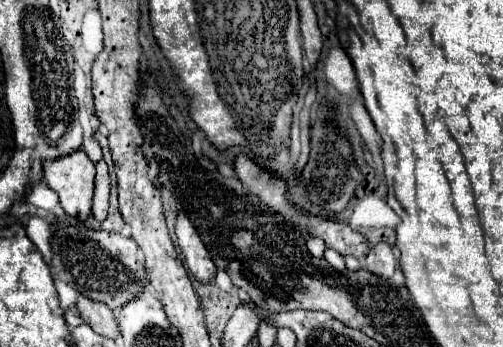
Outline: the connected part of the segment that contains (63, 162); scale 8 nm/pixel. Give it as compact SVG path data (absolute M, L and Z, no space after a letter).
M83 149L71 151L71 155L63 159L47 159L47 163L43 163L43 179L57 191L67 215L87 219L91 213L95 165Z

